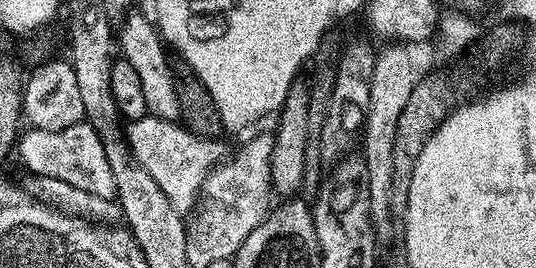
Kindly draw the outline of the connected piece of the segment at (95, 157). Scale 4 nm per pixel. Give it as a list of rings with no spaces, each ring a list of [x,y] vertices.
[[[87,121],[61,131],[25,130],[18,139],[18,155],[19,151],[21,161],[33,171],[33,176],[58,177],[58,181],[66,181],[66,185],[74,185],[74,189],[94,193],[94,197],[117,198],[115,177],[107,163],[103,141]]]

